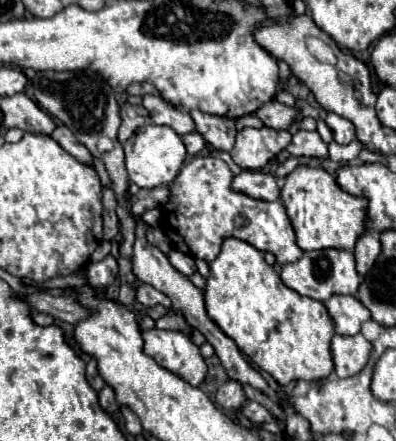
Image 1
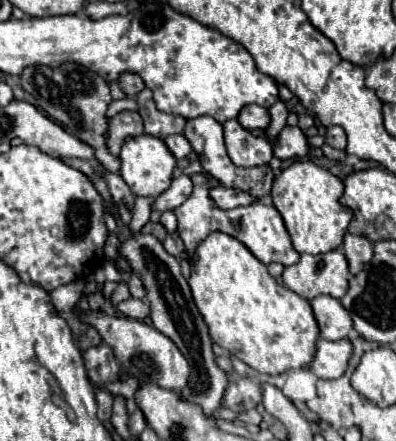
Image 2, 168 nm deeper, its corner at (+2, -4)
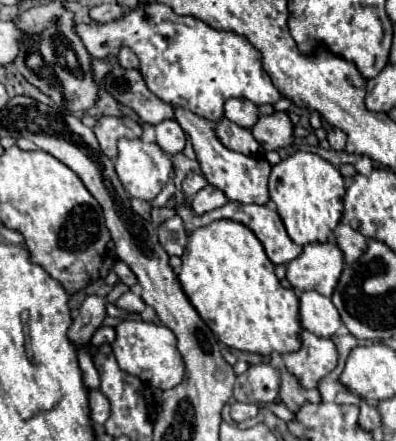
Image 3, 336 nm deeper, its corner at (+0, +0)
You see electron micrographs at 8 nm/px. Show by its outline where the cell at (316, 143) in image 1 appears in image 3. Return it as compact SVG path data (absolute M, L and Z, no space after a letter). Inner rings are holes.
M285 112L259 116L251 132L255 140L263 146L263 150L279 150L291 146L293 142L293 124Z

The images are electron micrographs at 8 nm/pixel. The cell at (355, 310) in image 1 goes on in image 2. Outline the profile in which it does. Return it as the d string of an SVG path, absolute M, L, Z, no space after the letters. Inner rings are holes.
M317 296L311 300L311 308L315 312L315 318L321 330L321 338L325 340L347 338L349 330L353 328L353 320L349 318L349 312L341 306L337 298Z

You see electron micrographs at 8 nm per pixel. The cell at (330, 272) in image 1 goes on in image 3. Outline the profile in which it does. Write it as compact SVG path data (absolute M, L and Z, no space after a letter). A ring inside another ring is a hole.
M305 244L303 254L287 264L287 280L297 292L317 290L331 296L343 270L343 252L337 244Z

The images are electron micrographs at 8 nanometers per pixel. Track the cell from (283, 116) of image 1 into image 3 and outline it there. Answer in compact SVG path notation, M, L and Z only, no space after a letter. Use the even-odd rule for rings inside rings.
M229 98L223 106L225 118L229 118L231 122L243 126L243 128L253 128L253 124L259 118L259 108L253 102L241 100L241 98Z

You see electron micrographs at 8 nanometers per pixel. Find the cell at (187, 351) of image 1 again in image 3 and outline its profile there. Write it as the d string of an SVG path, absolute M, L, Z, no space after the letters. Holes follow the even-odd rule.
M125 320L115 330L117 338L113 342L113 354L121 370L127 370L127 374L137 376L143 384L159 390L175 388L185 378L185 364L177 350L177 340L169 328L153 322Z

